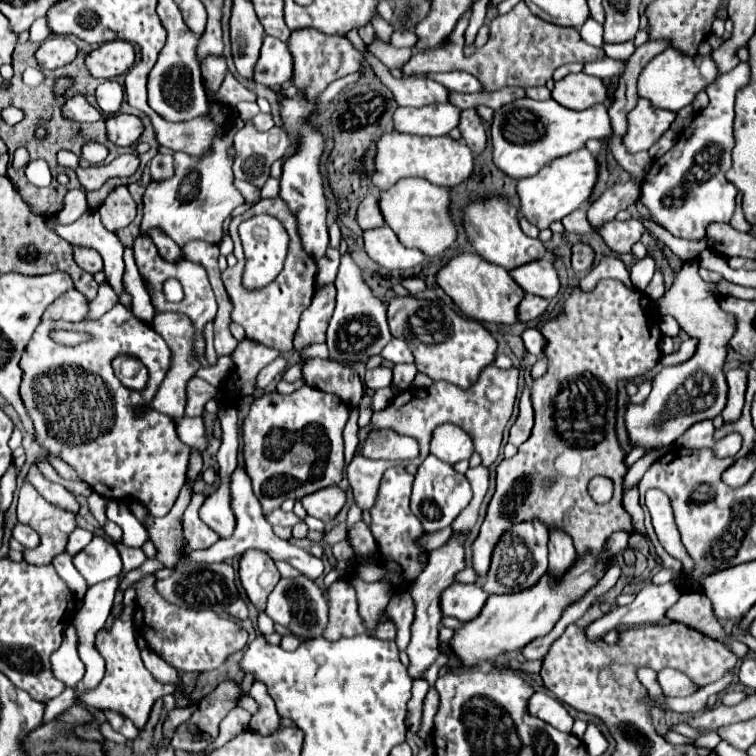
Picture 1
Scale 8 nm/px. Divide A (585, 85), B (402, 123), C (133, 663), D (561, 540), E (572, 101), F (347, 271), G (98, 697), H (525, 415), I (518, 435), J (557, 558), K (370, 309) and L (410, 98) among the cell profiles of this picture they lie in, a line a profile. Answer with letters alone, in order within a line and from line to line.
A E
B
C G
D J
F K
H I
L

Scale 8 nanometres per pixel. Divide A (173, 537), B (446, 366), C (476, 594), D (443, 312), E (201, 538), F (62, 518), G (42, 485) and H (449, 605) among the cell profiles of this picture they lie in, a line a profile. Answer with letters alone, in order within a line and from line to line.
A
B D
C H
E
F
G

